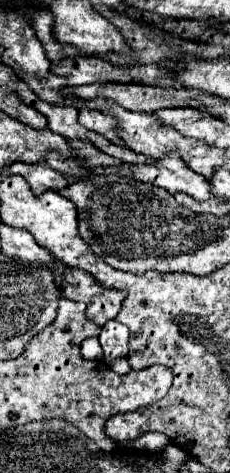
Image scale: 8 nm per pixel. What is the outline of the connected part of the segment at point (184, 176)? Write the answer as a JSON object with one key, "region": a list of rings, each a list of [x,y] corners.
{"region":[[[175,154],[157,158],[153,164],[135,166],[135,178],[165,188],[169,194],[185,192],[201,202],[213,198],[211,184],[203,176],[187,168],[187,164],[183,164],[183,160]]]}

